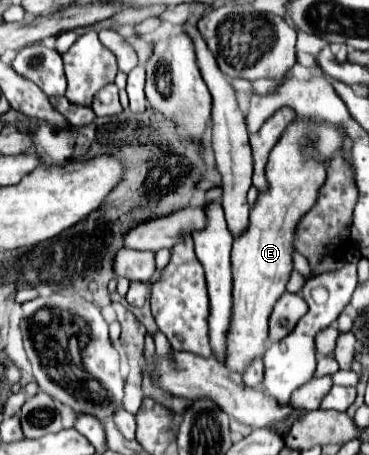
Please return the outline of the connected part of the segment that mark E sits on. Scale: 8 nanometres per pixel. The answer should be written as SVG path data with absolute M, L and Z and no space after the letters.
M295 121L273 147L267 163L269 191L261 193L251 207L247 231L233 241L233 323L229 325L229 359L225 365L231 371L243 373L245 367L267 349L269 315L275 301L285 293L289 273L293 271L291 251L299 219L315 205L319 187L325 181L325 165L315 159L305 159L303 145L307 141L307 123Z

